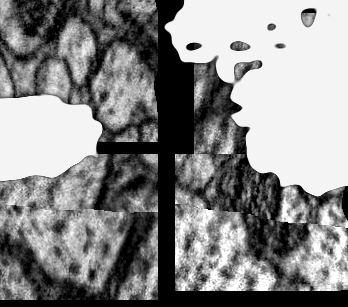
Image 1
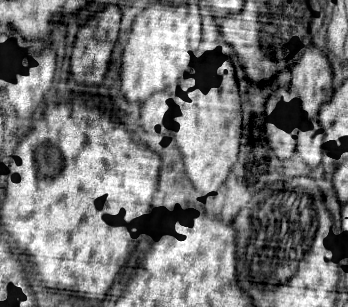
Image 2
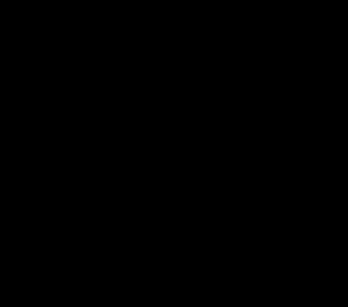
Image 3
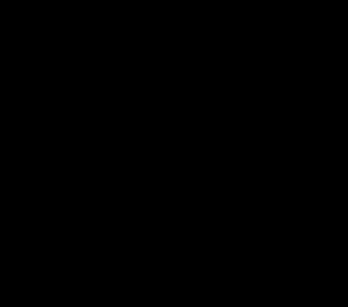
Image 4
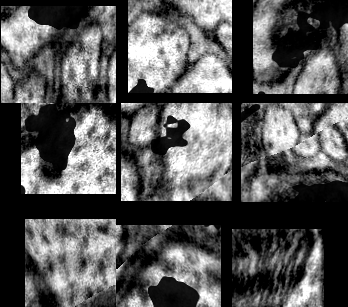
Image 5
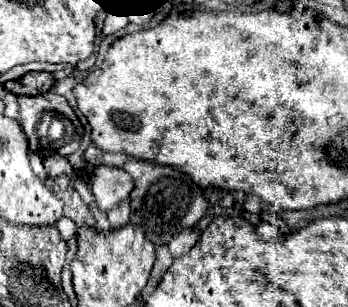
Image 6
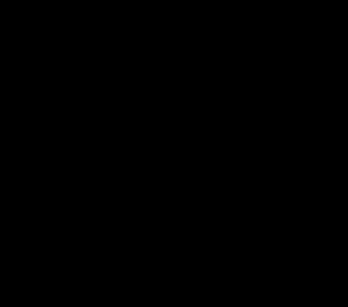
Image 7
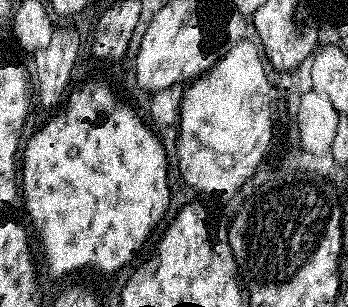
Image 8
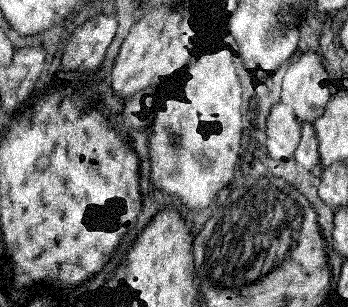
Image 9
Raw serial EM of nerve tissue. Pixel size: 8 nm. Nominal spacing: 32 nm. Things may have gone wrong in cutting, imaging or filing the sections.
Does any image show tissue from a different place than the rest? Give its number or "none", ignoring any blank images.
6

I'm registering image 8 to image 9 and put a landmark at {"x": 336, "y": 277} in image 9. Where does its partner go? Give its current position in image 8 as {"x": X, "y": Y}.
{"x": 343, "y": 288}

